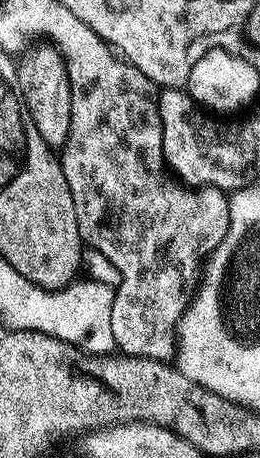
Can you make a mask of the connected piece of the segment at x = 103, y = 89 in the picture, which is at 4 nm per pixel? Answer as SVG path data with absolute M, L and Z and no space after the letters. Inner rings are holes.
M98 33L92 36L92 40L60 40L54 47L67 67L68 81L72 87L70 130L63 148L58 152L58 167L62 170L64 187L72 201L74 232L79 239L81 236L94 251L101 252L116 267L116 272L120 275L120 285L117 283L112 293L110 326L106 330L107 335L112 335L113 342L120 347L117 349L125 356L141 356L151 360L167 361L174 348L174 331L184 314L182 313L184 304L186 308L184 267L199 252L211 254L222 242L228 229L229 197L225 189L185 186L175 179L167 180L159 171L150 176L144 172L144 164L150 158L142 158L142 162L138 162L136 154L132 154L130 162L120 162L116 164L116 168L112 166L112 168L100 170L102 174L92 174L92 172L86 174L84 108L88 108L88 102L100 102L102 106L128 106L128 114L157 112L157 97L154 92L152 96L154 85L144 77L142 70L117 58L113 49L101 40ZM92 178L98 178L100 182L96 184L92 182Z

